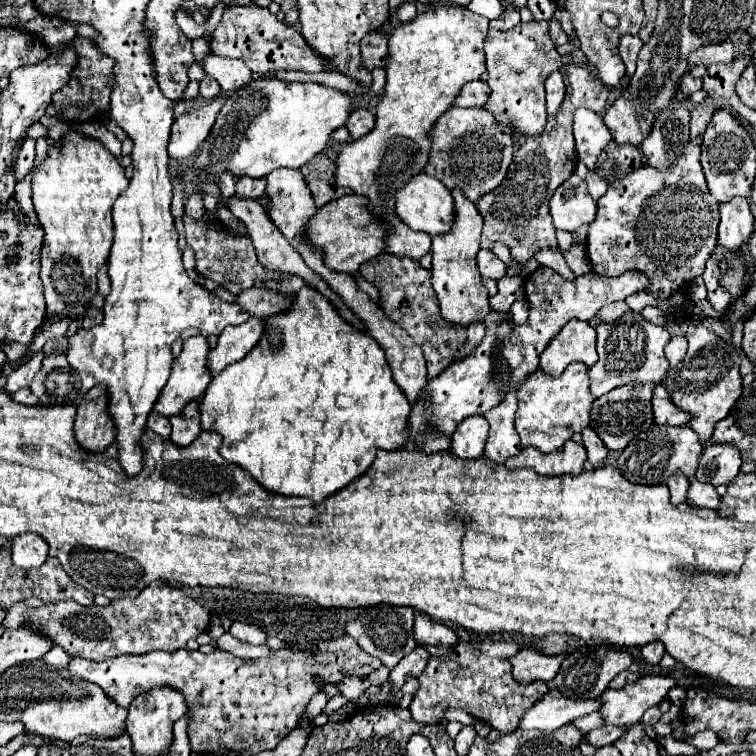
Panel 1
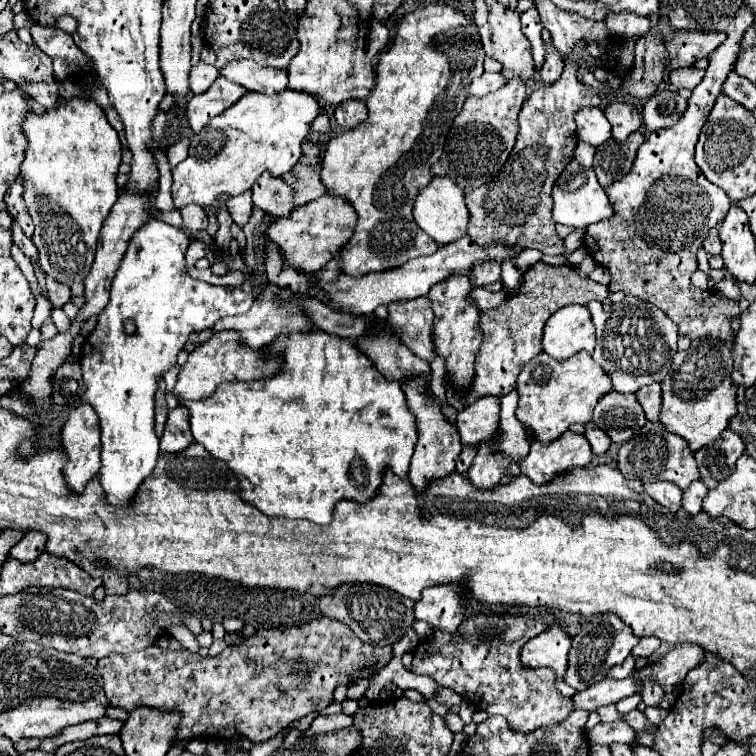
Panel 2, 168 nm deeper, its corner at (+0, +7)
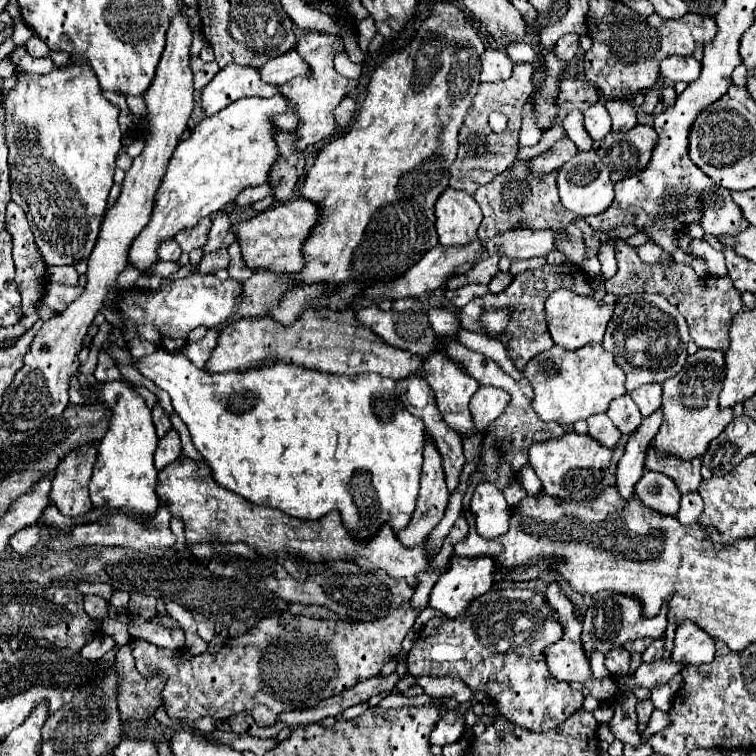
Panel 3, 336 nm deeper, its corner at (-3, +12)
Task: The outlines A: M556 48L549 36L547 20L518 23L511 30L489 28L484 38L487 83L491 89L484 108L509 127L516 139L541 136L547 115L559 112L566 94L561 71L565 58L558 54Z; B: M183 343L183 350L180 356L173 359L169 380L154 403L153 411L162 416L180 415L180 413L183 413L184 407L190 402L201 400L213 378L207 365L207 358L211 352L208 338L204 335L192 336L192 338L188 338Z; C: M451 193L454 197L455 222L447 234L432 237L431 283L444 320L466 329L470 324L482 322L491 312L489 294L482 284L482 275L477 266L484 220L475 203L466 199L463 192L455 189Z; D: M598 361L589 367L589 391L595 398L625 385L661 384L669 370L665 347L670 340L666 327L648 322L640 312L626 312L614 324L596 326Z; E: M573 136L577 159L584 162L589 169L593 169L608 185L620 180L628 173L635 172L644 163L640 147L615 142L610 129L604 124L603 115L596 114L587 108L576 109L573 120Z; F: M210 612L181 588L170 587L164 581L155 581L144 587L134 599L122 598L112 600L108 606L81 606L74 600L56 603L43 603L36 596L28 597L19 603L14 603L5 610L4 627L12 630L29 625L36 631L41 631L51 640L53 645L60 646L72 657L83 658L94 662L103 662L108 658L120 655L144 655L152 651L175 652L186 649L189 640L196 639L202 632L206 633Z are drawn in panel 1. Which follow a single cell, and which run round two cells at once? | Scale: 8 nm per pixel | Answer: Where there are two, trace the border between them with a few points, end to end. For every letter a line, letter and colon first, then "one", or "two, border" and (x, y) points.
A: two, border (560, 71), (554, 70), (543, 84), (547, 114)
B: one
C: one
D: one
E: two, border (612, 138), (599, 153), (593, 168)
F: one

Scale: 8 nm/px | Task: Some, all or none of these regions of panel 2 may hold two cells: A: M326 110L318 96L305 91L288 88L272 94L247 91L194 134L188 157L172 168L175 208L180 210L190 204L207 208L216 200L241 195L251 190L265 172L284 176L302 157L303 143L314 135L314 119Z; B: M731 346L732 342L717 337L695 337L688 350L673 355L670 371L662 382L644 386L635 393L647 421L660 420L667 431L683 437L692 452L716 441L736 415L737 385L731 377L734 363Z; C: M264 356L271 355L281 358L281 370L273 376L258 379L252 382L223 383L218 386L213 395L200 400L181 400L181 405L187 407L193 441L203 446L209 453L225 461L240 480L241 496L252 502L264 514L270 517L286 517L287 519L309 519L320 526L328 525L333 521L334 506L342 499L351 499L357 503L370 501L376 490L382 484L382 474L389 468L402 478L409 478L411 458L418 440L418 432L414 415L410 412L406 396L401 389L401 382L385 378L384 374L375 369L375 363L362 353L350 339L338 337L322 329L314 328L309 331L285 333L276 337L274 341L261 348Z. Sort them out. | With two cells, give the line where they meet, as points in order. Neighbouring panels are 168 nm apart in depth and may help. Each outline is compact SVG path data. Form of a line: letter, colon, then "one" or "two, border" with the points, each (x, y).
A: one
B: two, border (661, 382), (662, 401), (659, 419)
C: one

